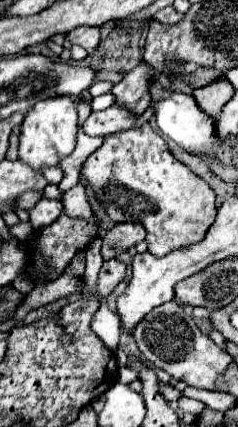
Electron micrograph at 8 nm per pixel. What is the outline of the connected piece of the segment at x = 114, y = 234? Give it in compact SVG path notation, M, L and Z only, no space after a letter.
M117 223L105 237L101 245L103 261L117 257L121 251L131 249L145 239L145 227L141 223Z

